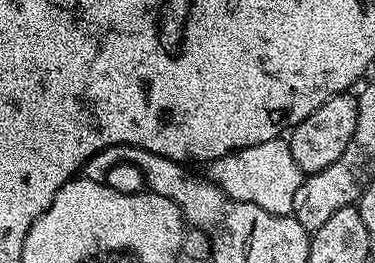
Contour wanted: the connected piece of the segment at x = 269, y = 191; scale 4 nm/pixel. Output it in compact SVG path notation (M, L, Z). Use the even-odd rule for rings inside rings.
M283 138L262 141L262 145L250 145L220 159L213 159L207 171L207 178L221 187L231 199L253 203L266 209L266 213L275 215L292 214L294 193L298 193L298 185L302 185L305 177L298 165L294 165L294 153L290 153Z

